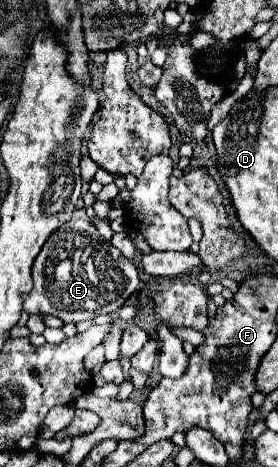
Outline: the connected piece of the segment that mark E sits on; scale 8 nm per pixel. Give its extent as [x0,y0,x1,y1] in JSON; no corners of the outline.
[23,220,137,322]

